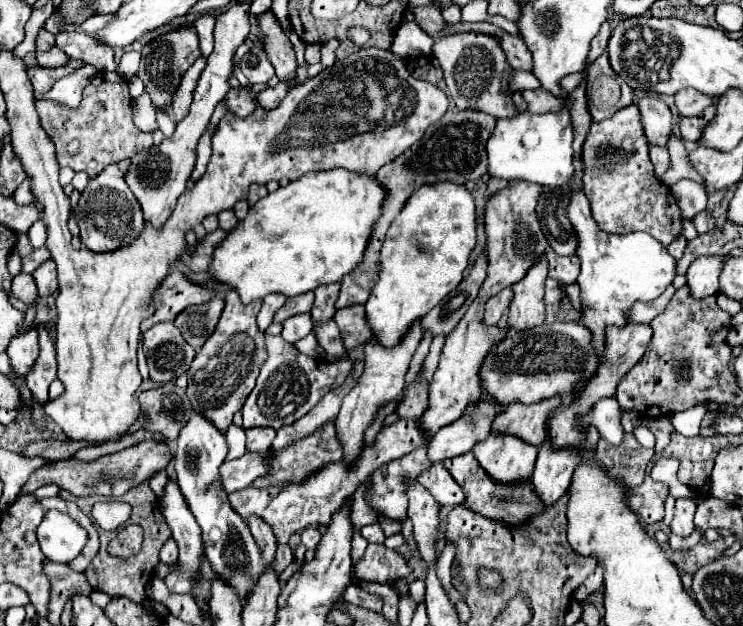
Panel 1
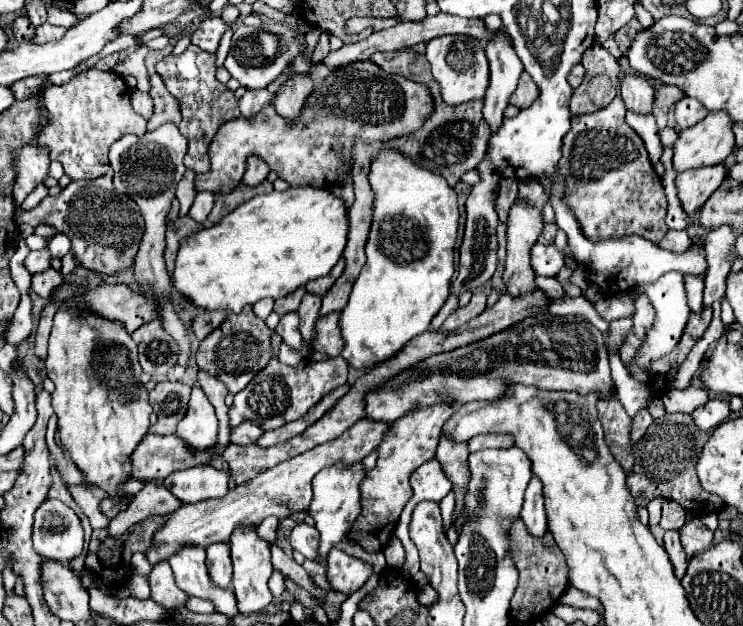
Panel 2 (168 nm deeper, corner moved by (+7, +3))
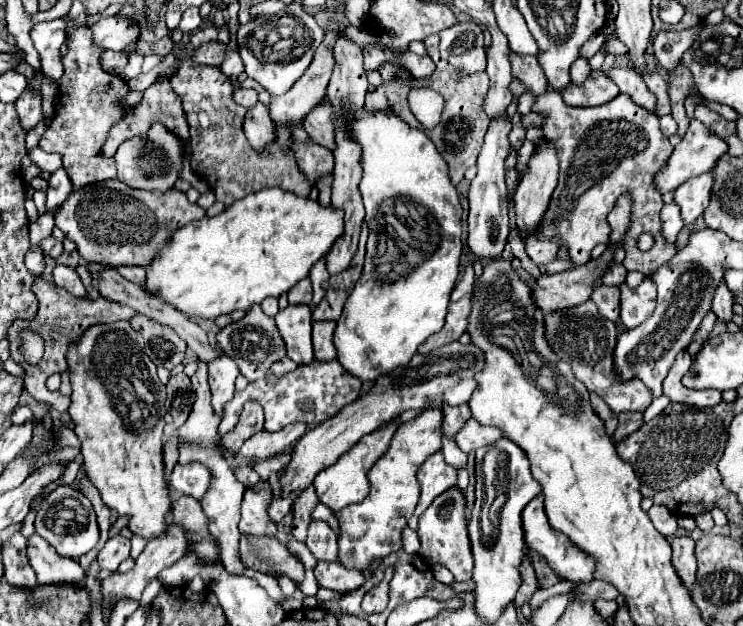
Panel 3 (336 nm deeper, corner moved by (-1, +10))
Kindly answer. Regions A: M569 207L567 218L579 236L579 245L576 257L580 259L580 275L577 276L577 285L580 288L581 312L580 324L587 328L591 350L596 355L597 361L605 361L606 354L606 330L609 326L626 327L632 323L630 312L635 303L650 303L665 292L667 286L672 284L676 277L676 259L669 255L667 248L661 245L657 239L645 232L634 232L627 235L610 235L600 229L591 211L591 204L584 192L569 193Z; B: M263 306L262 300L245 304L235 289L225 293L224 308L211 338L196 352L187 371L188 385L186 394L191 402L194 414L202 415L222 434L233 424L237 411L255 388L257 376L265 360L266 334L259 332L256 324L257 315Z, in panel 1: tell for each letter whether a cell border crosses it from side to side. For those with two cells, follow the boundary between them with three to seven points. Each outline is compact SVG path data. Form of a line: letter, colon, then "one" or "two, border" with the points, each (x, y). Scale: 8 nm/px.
A: one
B: one

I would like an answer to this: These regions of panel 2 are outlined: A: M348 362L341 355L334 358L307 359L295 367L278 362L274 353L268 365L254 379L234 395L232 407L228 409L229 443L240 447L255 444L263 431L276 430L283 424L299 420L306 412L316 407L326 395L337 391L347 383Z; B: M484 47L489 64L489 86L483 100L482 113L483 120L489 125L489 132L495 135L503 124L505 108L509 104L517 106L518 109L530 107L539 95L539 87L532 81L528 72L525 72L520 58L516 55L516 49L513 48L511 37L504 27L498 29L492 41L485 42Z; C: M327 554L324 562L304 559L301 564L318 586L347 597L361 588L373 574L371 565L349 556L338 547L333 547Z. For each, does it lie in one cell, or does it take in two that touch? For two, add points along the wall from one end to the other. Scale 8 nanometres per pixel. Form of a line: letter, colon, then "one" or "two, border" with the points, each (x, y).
A: two, border (231, 429), (241, 421), (250, 420), (263, 430)
B: two, border (524, 70), (519, 75), (517, 84), (509, 95), (509, 103)
C: two, border (324, 562), (324, 579), (329, 588)

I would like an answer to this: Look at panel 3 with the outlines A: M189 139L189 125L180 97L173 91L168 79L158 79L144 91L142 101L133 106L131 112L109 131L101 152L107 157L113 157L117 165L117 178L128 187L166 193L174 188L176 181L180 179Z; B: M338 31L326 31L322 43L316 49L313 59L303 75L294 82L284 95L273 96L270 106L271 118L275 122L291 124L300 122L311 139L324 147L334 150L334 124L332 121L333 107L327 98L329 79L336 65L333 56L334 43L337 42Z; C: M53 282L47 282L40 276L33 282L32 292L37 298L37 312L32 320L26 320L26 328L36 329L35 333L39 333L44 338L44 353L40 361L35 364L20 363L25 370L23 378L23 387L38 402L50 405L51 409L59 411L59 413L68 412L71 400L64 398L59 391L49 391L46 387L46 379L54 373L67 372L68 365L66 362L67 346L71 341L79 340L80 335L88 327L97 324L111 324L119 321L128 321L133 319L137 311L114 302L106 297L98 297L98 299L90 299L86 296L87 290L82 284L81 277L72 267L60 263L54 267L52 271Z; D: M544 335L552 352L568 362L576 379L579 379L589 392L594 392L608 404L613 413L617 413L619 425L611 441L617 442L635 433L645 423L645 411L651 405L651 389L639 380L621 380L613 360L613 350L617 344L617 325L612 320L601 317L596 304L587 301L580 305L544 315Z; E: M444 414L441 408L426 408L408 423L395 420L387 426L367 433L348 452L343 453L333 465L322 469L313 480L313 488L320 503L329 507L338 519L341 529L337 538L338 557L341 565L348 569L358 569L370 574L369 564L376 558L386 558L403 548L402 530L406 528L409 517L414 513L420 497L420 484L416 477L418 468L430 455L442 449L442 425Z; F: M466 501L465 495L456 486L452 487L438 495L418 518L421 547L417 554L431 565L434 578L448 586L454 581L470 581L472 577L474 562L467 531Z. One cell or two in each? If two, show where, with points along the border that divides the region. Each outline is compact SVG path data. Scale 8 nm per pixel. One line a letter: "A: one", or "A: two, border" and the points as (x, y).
A: two, border (187, 144), (156, 121), (144, 136), (134, 135), (127, 138), (115, 150), (113, 156)
B: two, border (326, 98), (314, 107), (300, 122)
C: two, border (53, 281), (57, 286), (71, 294), (85, 296)
D: two, border (644, 412), (625, 411), (617, 414)
E: two, border (399, 422), (386, 450), (367, 473), (367, 495), (360, 502), (342, 508), (335, 514)
F: two, border (431, 566), (433, 564), (441, 564), (455, 580)

